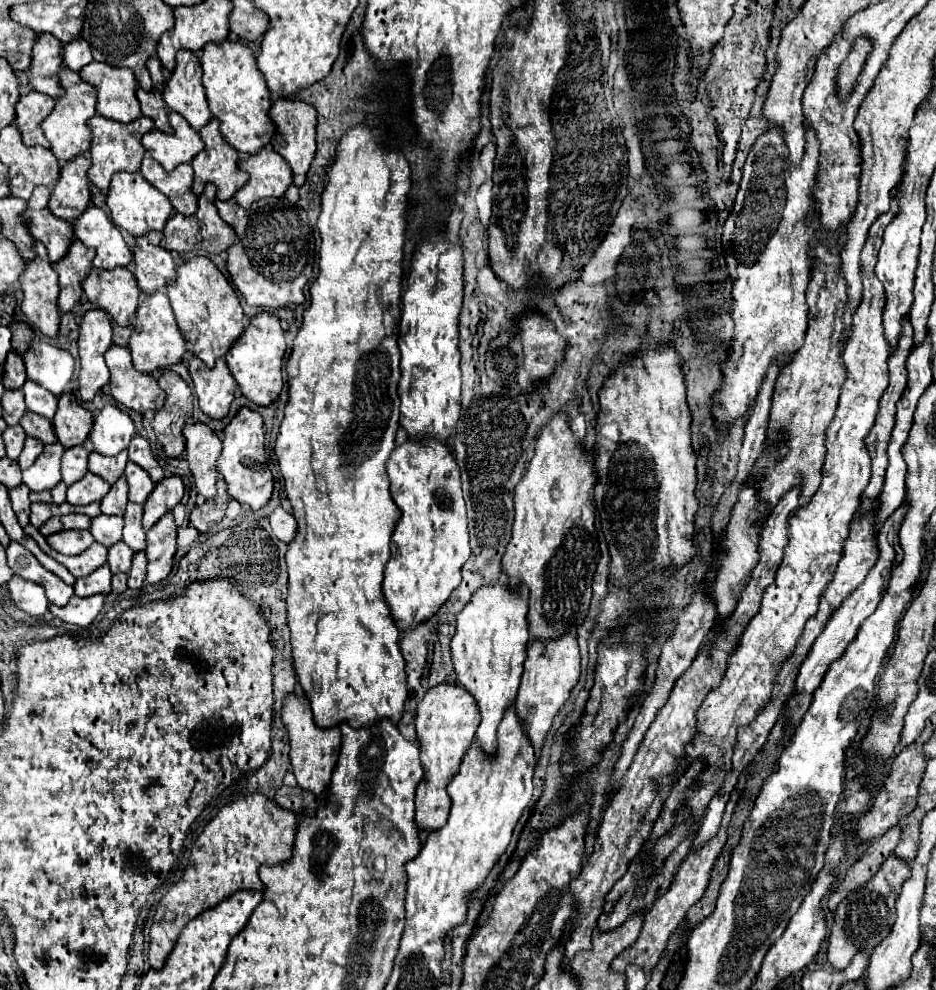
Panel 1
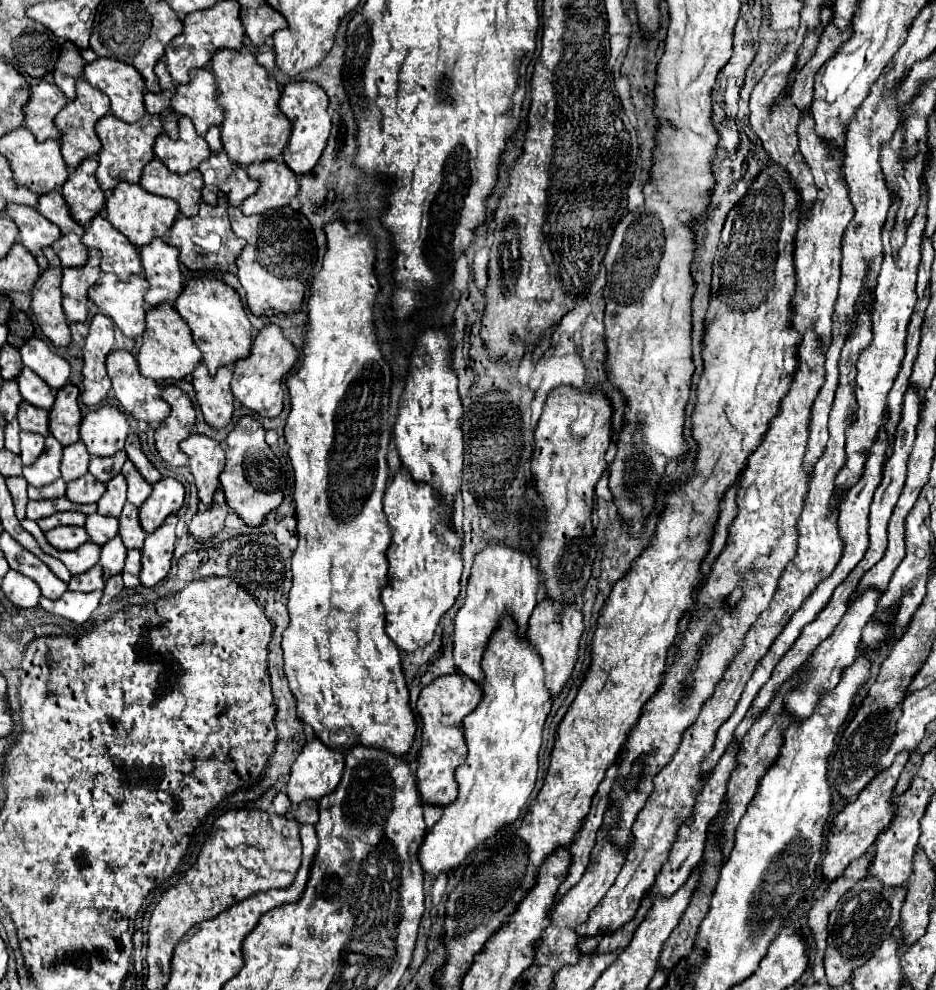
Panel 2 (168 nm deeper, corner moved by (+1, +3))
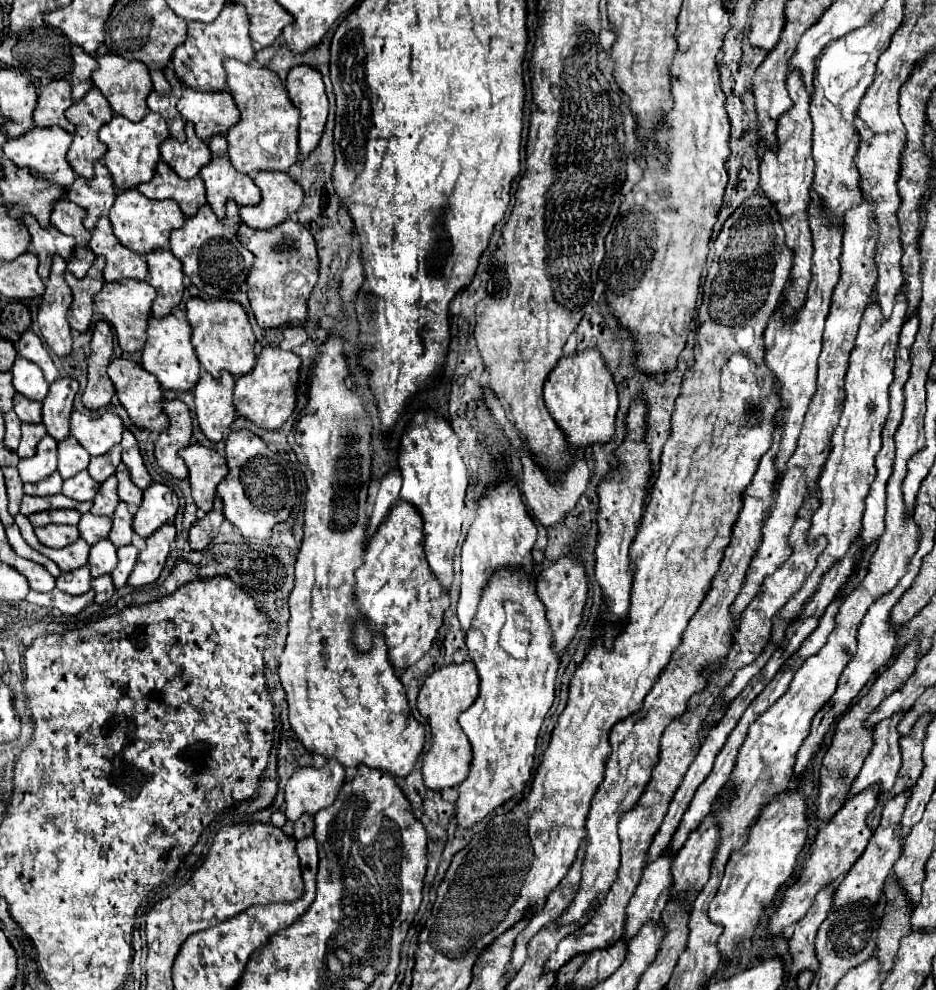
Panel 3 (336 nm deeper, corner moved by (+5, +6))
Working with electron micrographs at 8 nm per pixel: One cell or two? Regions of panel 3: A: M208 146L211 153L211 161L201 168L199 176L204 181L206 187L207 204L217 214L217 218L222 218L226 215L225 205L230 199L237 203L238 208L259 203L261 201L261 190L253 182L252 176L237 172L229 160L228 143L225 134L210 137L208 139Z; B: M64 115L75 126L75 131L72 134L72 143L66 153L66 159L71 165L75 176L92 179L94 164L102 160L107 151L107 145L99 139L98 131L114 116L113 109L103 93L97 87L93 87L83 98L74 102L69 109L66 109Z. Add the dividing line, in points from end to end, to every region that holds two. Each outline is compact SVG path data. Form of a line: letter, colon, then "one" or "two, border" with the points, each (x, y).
A: one
B: one

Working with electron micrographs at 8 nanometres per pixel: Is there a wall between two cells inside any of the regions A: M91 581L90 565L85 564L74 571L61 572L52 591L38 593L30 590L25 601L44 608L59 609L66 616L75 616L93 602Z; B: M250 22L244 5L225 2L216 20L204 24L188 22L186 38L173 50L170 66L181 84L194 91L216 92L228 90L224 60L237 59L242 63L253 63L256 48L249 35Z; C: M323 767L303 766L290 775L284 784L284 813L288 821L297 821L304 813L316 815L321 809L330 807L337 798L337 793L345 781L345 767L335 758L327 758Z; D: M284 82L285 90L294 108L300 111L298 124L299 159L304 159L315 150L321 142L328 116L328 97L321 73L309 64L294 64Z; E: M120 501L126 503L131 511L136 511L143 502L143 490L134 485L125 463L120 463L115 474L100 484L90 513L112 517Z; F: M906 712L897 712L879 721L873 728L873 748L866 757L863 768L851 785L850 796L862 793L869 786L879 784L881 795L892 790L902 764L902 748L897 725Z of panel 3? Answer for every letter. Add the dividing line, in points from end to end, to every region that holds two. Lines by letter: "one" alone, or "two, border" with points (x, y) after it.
A: two, border (55, 588), (70, 594), (82, 594), (90, 590)
B: one
C: one
D: one
E: two, border (113, 476), (117, 479), (116, 492), (120, 500)
F: one

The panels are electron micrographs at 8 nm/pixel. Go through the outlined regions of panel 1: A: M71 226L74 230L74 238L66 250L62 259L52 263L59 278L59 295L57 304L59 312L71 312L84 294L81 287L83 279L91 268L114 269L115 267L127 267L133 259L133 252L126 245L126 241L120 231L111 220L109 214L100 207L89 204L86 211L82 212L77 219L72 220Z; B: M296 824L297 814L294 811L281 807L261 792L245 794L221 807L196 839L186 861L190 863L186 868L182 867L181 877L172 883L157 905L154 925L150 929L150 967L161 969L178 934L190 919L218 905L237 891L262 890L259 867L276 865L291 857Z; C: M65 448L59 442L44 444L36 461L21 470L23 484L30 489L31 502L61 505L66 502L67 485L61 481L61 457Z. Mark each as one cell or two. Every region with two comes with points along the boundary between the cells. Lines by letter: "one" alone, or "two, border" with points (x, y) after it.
A: two, border (74, 237), (94, 250), (93, 267)
B: one
C: two, border (60, 481), (52, 488), (31, 492)

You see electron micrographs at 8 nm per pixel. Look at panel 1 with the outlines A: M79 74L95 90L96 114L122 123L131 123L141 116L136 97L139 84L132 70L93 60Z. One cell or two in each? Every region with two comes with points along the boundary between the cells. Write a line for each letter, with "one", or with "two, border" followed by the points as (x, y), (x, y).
A: one

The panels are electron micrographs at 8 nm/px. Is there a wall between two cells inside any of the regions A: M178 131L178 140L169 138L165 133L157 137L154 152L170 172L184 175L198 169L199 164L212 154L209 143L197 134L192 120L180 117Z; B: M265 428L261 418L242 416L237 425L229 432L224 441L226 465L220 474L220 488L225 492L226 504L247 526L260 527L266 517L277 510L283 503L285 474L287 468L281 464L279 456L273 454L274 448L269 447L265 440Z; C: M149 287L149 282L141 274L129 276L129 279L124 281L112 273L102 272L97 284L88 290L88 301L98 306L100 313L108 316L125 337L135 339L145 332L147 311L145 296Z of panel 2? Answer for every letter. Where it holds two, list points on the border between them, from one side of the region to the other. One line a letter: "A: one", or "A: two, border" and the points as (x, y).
A: one
B: one
C: one

